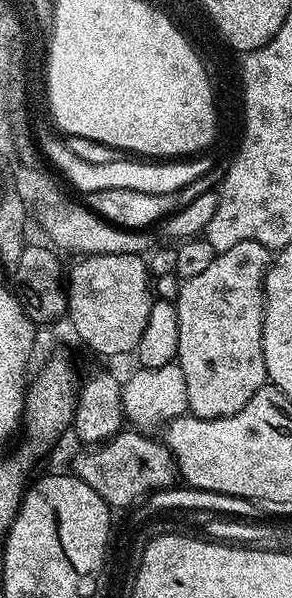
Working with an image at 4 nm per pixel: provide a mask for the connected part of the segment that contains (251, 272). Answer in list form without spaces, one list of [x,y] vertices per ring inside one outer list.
[[[238,241],[230,249],[219,252],[214,261],[198,277],[179,284],[180,296],[174,302],[178,309],[178,353],[176,362],[186,377],[188,411],[200,419],[230,417],[269,382],[266,361],[262,353],[264,324],[264,273],[274,258],[269,248],[258,241]]]

